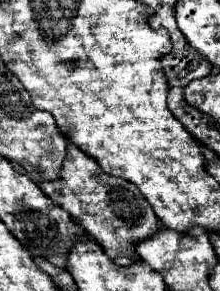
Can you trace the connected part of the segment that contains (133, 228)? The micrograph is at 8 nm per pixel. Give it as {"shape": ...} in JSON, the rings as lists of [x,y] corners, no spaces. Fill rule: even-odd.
{"shape":[[[67,140],[67,156],[61,166],[59,178],[53,182],[39,182],[45,190],[45,184],[53,186],[53,192],[47,192],[63,210],[67,210],[79,226],[95,238],[107,256],[117,264],[133,264],[135,244],[159,228],[159,220],[153,214],[149,202],[139,194],[139,188],[123,178],[103,174],[99,164],[93,158],[87,158],[71,140]]]}

